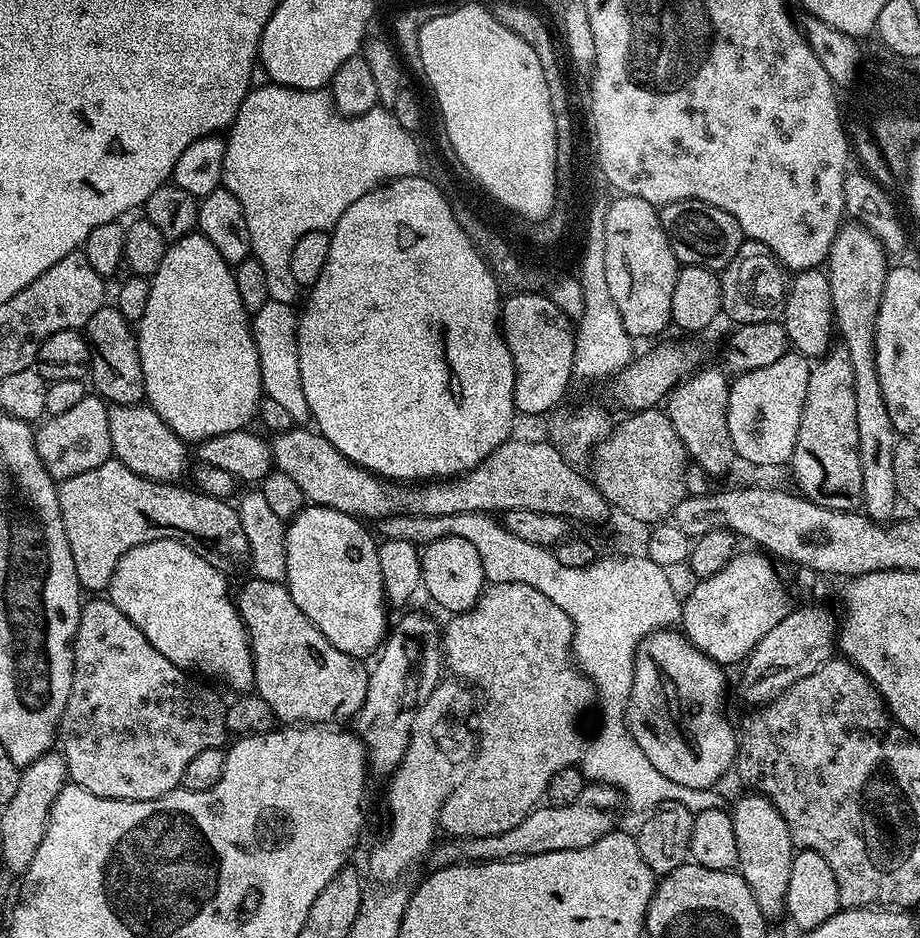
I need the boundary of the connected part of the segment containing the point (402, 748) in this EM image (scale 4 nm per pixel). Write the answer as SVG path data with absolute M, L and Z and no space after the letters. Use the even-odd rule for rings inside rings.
M412 612L397 624L395 621L390 635L379 649L380 661L368 677L364 705L354 717L354 731L368 749L367 766L373 773L391 774L404 760L410 730L414 726L414 714L422 710L422 702L434 694L436 685L442 680L441 644L441 625L436 625L430 617L420 612ZM420 636L424 636L424 644L428 648L424 648Z

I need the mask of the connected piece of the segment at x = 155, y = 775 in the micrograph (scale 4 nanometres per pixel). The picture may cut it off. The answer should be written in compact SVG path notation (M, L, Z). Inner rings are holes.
M92 598L89 600L92 601L89 604L87 601L81 607L78 630L76 631L76 637L72 640L70 698L66 702L63 714L60 715L58 729L58 748L68 766L68 779L78 787L90 790L90 794L110 798L111 800L153 800L154 798L162 798L174 791L175 788L183 785L186 766L190 766L190 762L196 755L202 754L202 750L225 747L224 739L229 739L230 736L226 726L225 701L220 701L220 696L214 689L200 689L194 681L188 680L189 673L185 669L174 666L174 662L170 662L170 658L162 658L162 654L158 654L158 650L154 650L154 646L150 646L146 634L142 634L142 630L138 630L138 626L134 626L134 622L130 622L130 618L126 618L126 614L122 614L122 610L118 610L118 606L114 606L111 600L107 598Z

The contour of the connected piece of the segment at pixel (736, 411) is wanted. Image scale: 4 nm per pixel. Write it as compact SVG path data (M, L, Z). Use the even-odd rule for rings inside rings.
M789 350L770 366L741 372L728 389L730 442L737 457L748 464L784 464L792 459L798 426L806 402L806 382L810 382L810 360Z

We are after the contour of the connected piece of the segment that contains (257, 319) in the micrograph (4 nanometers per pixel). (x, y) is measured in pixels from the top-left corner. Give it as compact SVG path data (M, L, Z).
M268 299L262 310L251 313L250 323L254 346L258 350L260 387L263 395L283 406L294 422L304 422L309 419L309 415L306 393L302 390L302 374L298 370L297 319L298 312L293 305Z

